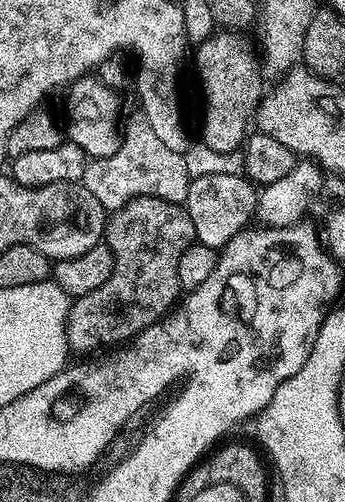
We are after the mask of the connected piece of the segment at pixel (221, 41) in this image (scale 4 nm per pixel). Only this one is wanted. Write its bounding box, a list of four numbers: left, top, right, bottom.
[192,30,264,153]

